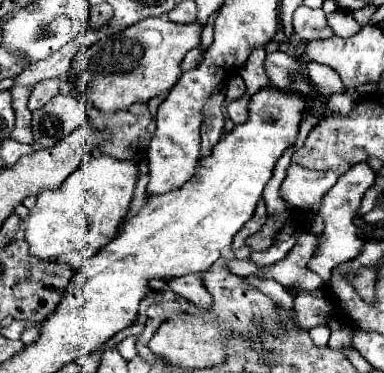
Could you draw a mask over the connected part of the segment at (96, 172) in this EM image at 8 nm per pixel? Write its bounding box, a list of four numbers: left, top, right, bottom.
[23,155,137,271]

